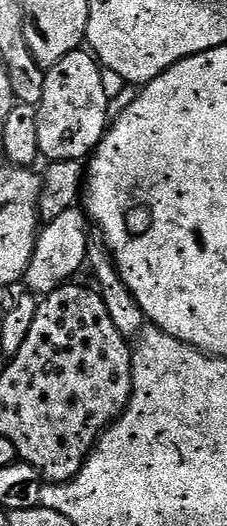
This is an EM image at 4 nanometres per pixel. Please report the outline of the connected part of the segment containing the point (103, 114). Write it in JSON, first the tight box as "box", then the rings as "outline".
{"box":[37,49,110,162],"outline":[[[88,49],[63,56],[59,64],[45,70],[43,100],[37,107],[39,116],[39,152],[49,162],[88,159],[101,142],[110,125],[109,99],[103,92],[102,65]]]}

